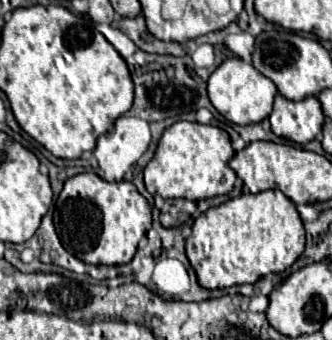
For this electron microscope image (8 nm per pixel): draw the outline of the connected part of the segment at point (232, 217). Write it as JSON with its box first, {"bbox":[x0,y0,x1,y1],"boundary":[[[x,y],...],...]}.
{"bbox":[186,190,304,290],"boundary":[[[264,190],[258,194],[240,194],[220,206],[208,208],[192,224],[192,234],[186,238],[186,256],[196,272],[198,284],[206,290],[230,288],[236,284],[254,284],[270,272],[284,272],[304,252],[304,226],[296,204],[280,190]]]}

